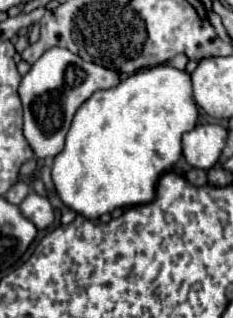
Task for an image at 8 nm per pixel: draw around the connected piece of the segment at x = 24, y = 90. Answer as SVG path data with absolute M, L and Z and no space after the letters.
M51 47L45 51L21 79L19 99L23 103L23 135L31 145L37 159L53 159L63 151L65 135L73 123L77 109L97 91L111 89L121 81L121 75L113 69L87 63L69 49Z

